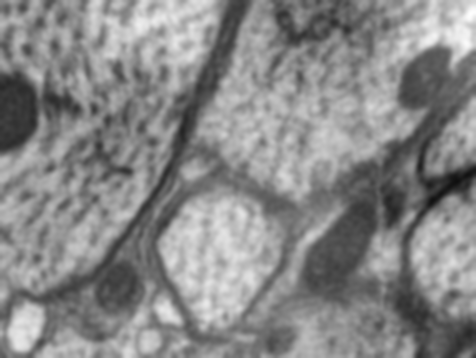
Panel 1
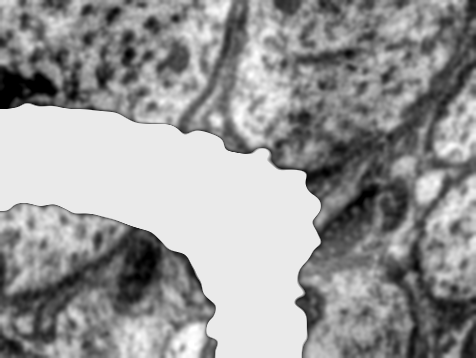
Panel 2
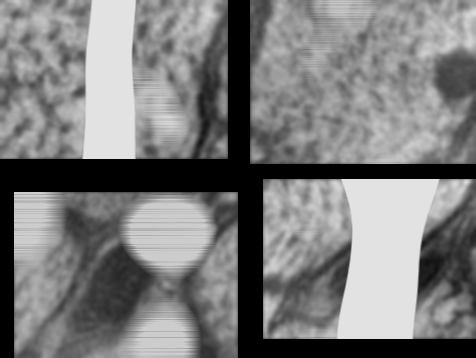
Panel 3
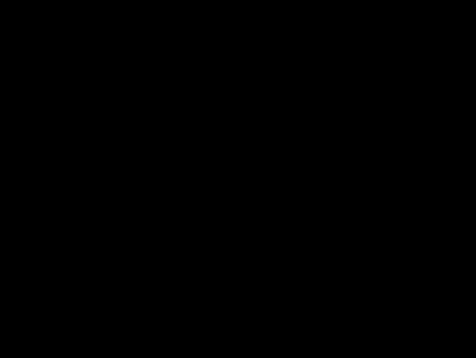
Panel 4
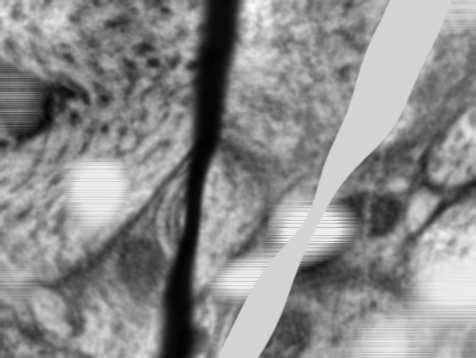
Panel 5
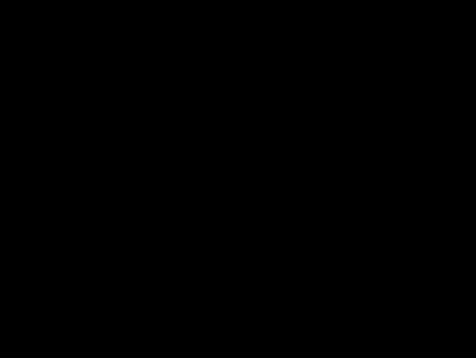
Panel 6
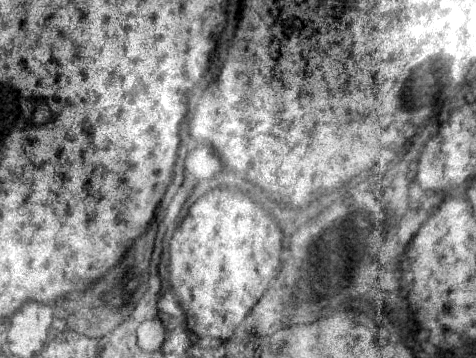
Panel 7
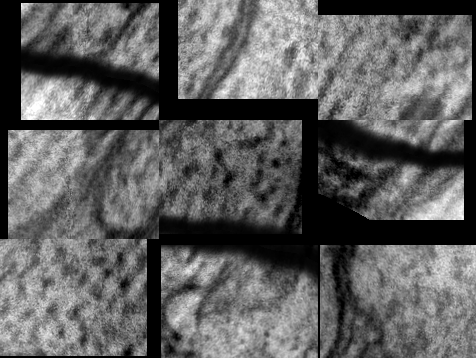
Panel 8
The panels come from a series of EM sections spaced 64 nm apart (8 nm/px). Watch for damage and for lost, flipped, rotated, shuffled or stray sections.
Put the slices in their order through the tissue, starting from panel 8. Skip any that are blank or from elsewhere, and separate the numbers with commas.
8, 3, 7, 1, 5, 2

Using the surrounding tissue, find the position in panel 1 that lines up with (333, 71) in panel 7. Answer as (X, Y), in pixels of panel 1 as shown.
(329, 75)

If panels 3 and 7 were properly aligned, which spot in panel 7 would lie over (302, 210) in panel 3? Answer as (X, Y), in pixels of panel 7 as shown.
(54, 238)

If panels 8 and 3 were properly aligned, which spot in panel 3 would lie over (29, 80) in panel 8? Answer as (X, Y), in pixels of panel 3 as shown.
(109, 341)

